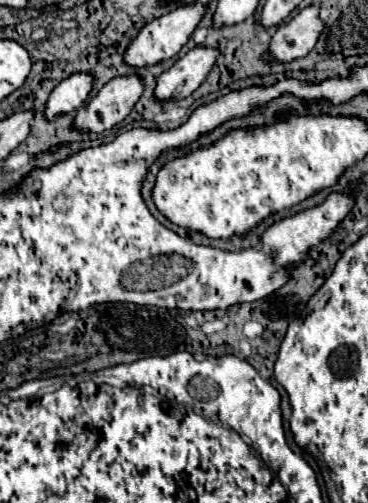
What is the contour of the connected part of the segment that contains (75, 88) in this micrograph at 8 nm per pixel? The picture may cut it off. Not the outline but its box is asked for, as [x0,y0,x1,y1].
[47,72,93,118]

